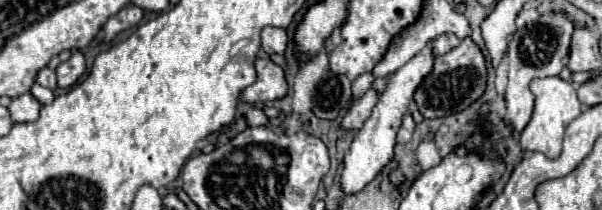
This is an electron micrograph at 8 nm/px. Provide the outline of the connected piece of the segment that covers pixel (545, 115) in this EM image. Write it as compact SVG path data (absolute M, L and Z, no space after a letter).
M545 77L531 81L531 93L535 95L535 111L531 121L523 129L519 143L525 151L539 151L547 157L559 157L565 127L581 113L581 103L577 99L575 87L561 77Z

